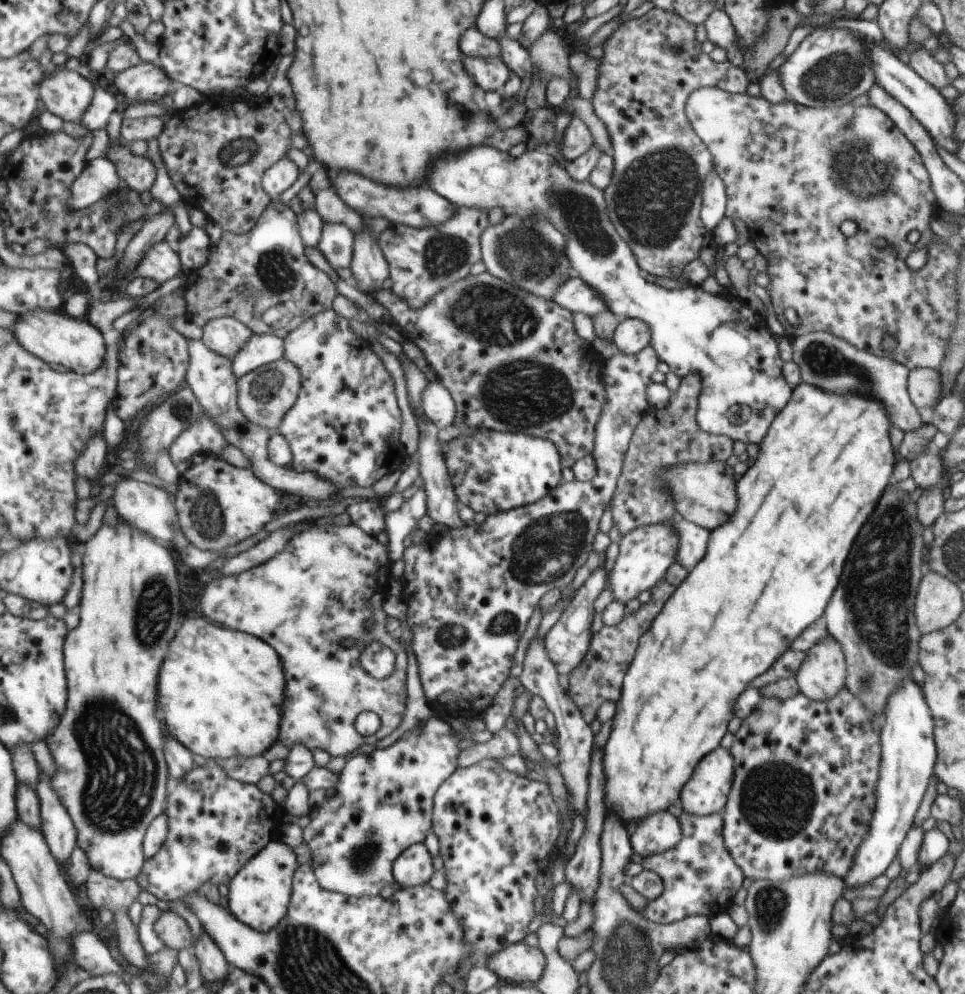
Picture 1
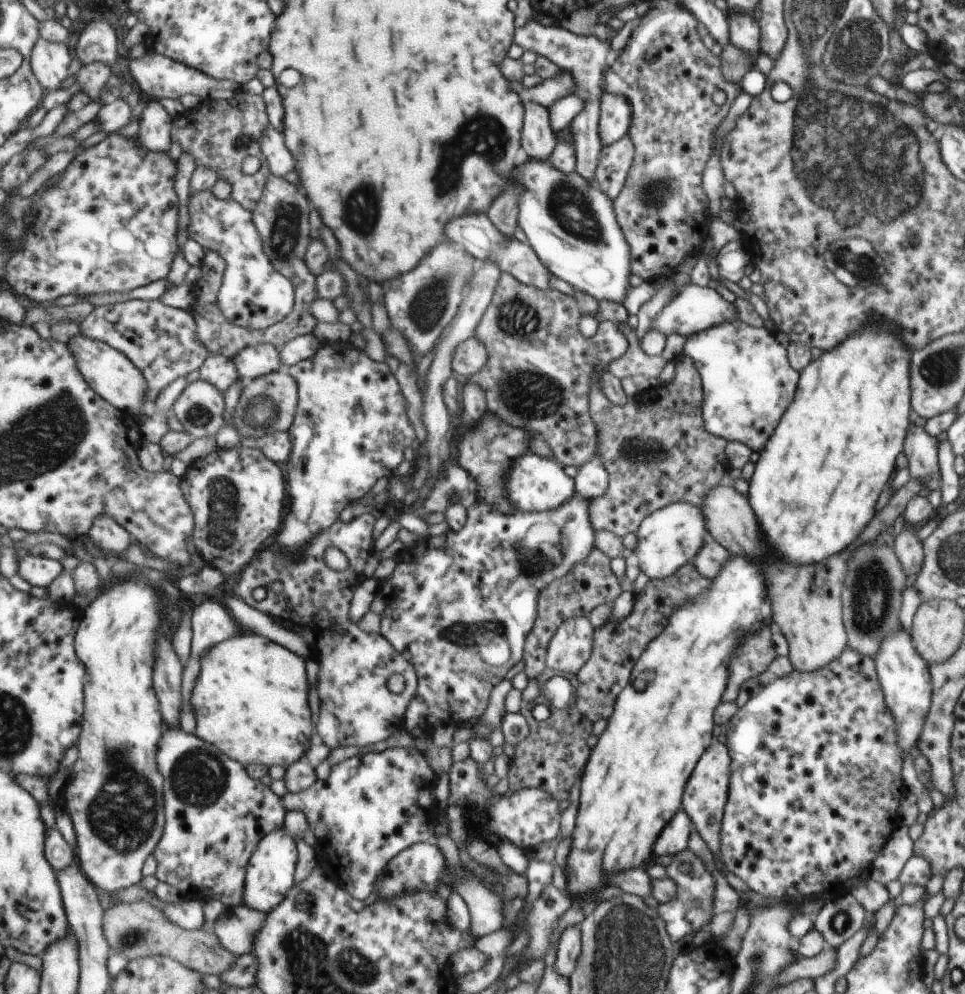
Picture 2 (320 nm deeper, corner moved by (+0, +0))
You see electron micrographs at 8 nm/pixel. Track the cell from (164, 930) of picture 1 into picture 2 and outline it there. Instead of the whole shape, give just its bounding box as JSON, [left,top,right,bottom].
[103,902,238,978]

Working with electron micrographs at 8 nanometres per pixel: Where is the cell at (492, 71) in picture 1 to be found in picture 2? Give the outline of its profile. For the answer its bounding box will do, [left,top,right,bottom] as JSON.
[510,71,576,109]

